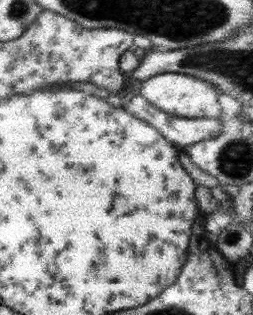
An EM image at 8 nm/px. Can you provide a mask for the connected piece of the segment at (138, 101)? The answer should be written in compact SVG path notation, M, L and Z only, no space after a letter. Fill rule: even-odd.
M135 95L121 105L135 117L146 121L179 150L221 132L221 121L213 118L182 118L159 109L145 97Z

